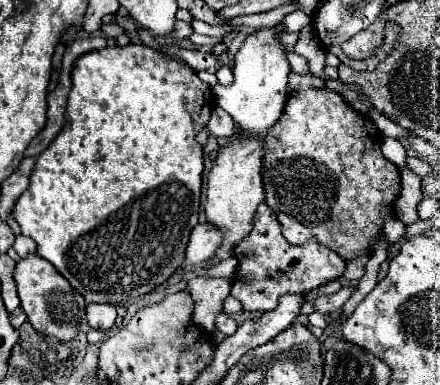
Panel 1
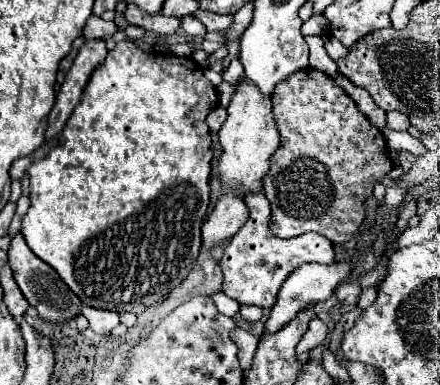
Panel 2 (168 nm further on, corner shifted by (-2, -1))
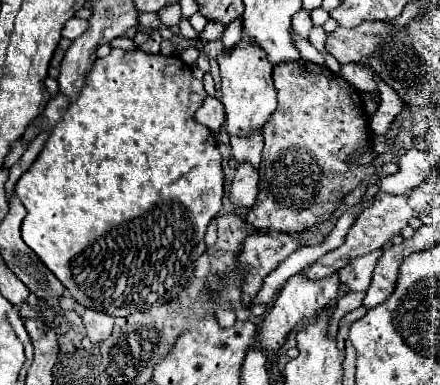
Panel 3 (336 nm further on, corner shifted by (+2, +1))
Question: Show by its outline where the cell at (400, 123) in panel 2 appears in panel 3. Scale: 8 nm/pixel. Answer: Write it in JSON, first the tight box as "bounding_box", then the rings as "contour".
{"bounding_box":[340,64,380,102],"contour":[[[344,64],[342,72],[340,72],[354,88],[358,90],[368,90],[368,94],[372,94],[374,98],[378,98],[380,102],[380,92],[376,88],[376,82],[372,80],[372,70],[368,66],[360,66],[360,64]]]}

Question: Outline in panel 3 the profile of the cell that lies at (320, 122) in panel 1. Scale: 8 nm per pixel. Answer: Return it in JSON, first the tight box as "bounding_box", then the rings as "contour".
{"bounding_box":[246,60,376,234],"contour":[[[306,60],[280,64],[274,68],[272,76],[278,92],[278,108],[262,132],[264,150],[260,162],[260,192],[256,204],[248,210],[246,222],[264,232],[274,230],[292,234],[326,222],[352,190],[370,182],[370,178],[376,174],[376,162],[354,164],[350,160],[354,152],[364,154],[368,150],[370,126],[358,90],[354,86],[348,86],[342,76],[330,72],[326,66],[318,66]]]}

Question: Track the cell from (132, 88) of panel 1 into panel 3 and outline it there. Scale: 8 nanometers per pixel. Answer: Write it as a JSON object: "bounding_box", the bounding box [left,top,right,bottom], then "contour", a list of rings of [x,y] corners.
{"bounding_box":[14,48,224,316],"contour":[[[112,48],[112,52],[106,58],[98,58],[94,62],[94,68],[88,72],[88,80],[80,96],[70,102],[62,120],[50,132],[44,150],[18,180],[14,192],[28,210],[28,216],[22,222],[22,240],[26,242],[26,246],[30,246],[30,250],[34,250],[34,254],[44,262],[44,266],[54,272],[54,276],[64,284],[64,288],[72,294],[72,298],[78,304],[90,310],[106,312],[110,316],[130,316],[134,310],[146,312],[154,306],[172,302],[188,286],[194,272],[194,262],[206,250],[204,244],[206,226],[220,212],[224,194],[224,174],[220,166],[222,158],[214,134],[206,126],[194,120],[194,114],[202,106],[206,96],[208,94],[204,90],[202,80],[196,80],[192,76],[192,68],[180,56],[146,54],[142,50],[126,52],[120,48]]]}

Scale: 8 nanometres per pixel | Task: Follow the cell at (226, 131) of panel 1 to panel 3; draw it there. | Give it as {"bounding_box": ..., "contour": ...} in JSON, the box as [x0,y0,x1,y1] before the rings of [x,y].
{"bounding_box":[196,98,224,132],"contour":[[[206,98],[200,110],[196,112],[196,122],[204,124],[210,132],[218,132],[224,124],[224,106],[218,98]]]}

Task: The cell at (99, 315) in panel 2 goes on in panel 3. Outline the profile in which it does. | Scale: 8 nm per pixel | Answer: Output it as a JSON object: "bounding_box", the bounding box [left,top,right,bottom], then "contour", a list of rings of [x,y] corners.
{"bounding_box":[84,310,114,342],"contour":[[[86,310],[84,316],[84,326],[88,330],[88,338],[92,342],[102,342],[106,340],[110,334],[112,334],[112,326],[114,326],[114,318],[112,316],[106,316],[104,312],[98,312],[98,310]]]}

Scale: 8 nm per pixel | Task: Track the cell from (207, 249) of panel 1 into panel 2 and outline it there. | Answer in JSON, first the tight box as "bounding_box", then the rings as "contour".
{"bounding_box":[202,194,250,252],"contour":[[[222,194],[216,208],[202,224],[202,240],[204,240],[202,252],[212,250],[226,238],[232,238],[240,230],[240,226],[248,220],[248,214],[250,212],[244,198],[238,198],[236,194]]]}

